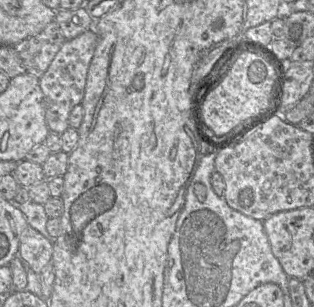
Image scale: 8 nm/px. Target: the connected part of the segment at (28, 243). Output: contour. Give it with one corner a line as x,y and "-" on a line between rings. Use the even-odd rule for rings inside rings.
28,225
20,237
19,255
24,265
29,266
35,273
40,274
42,269
52,260
53,244
41,233

